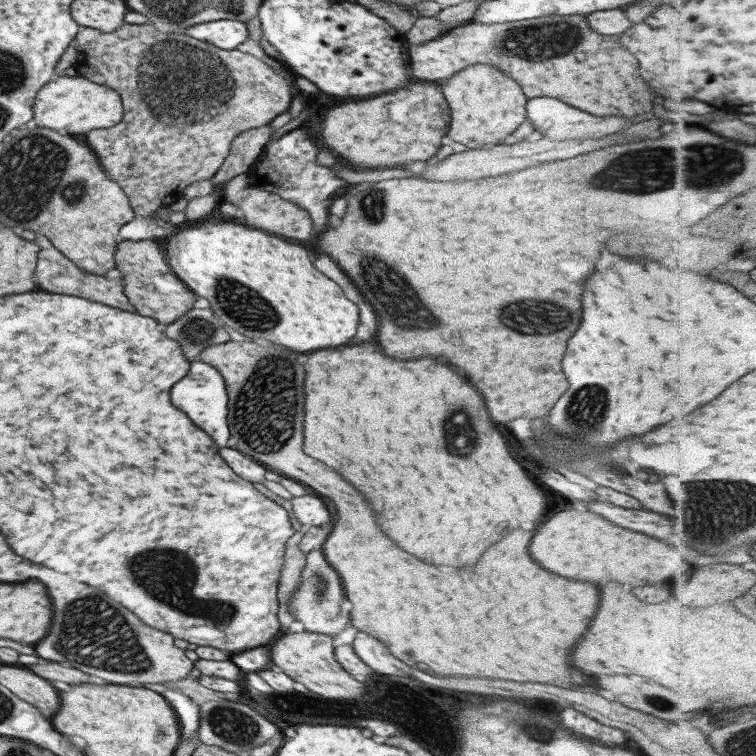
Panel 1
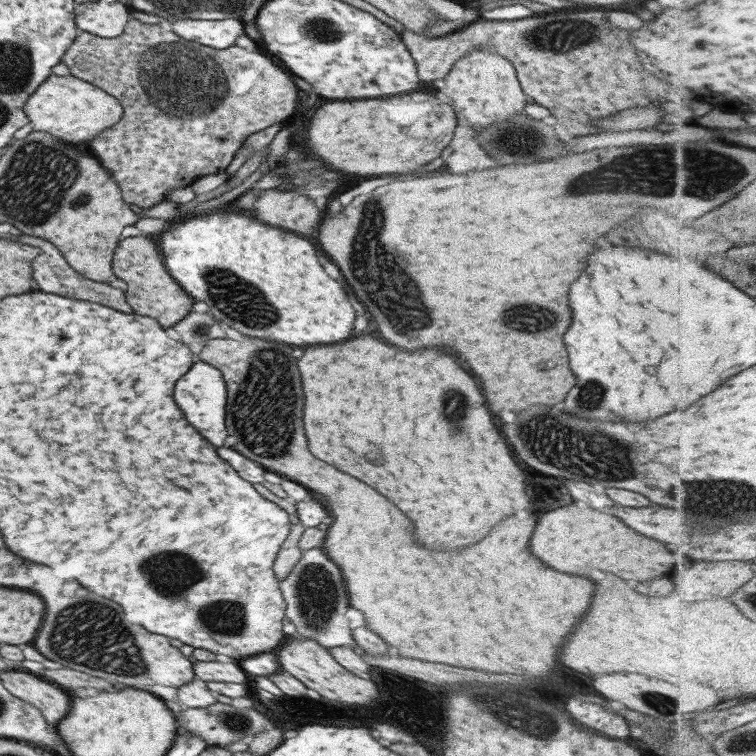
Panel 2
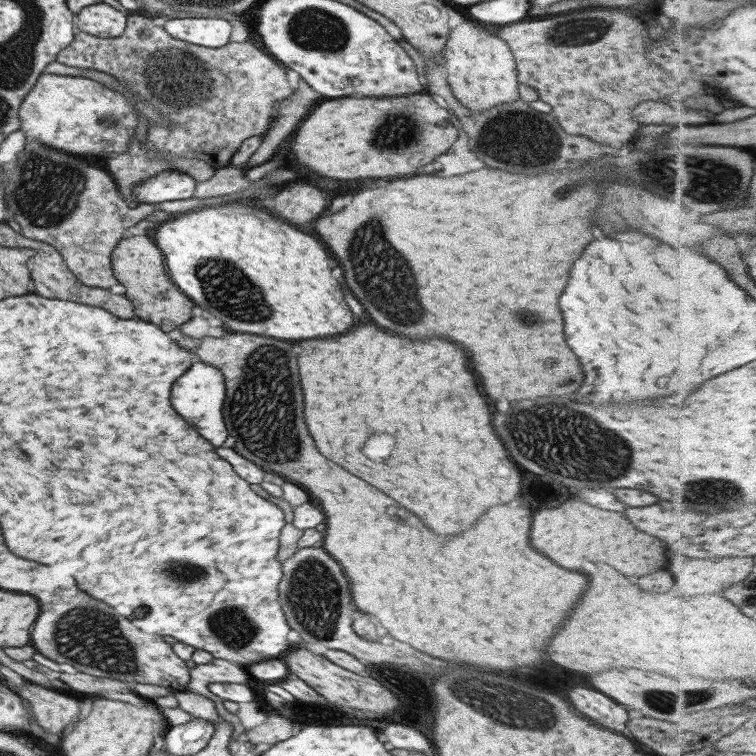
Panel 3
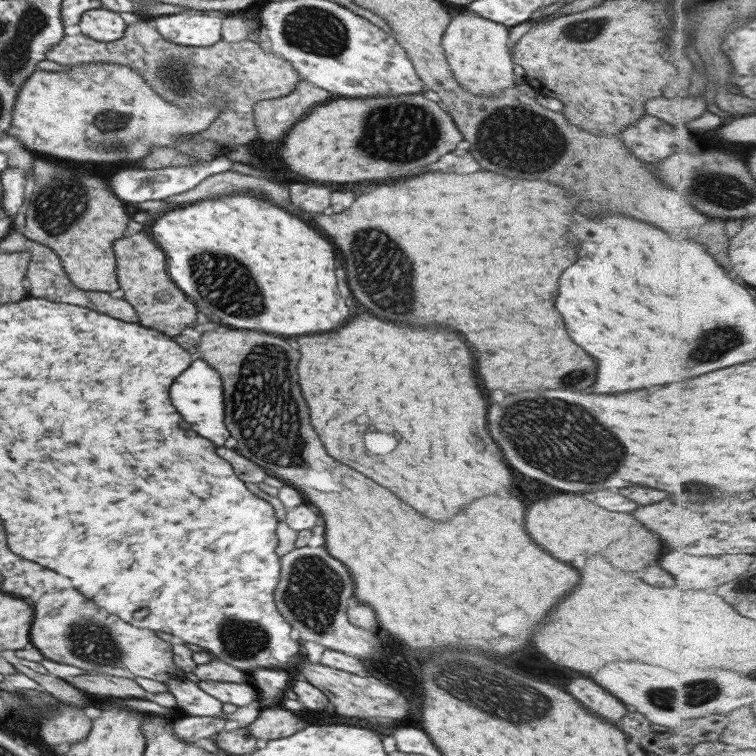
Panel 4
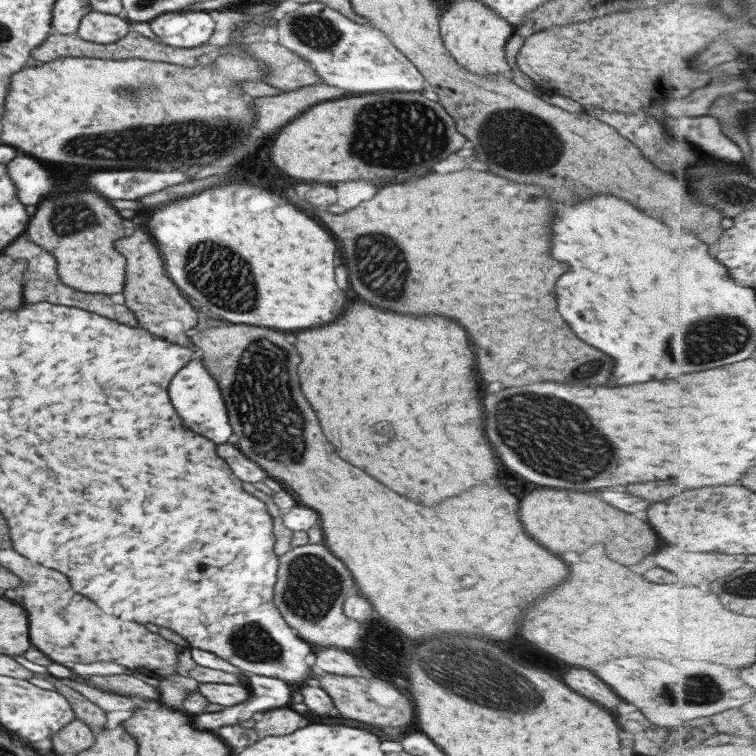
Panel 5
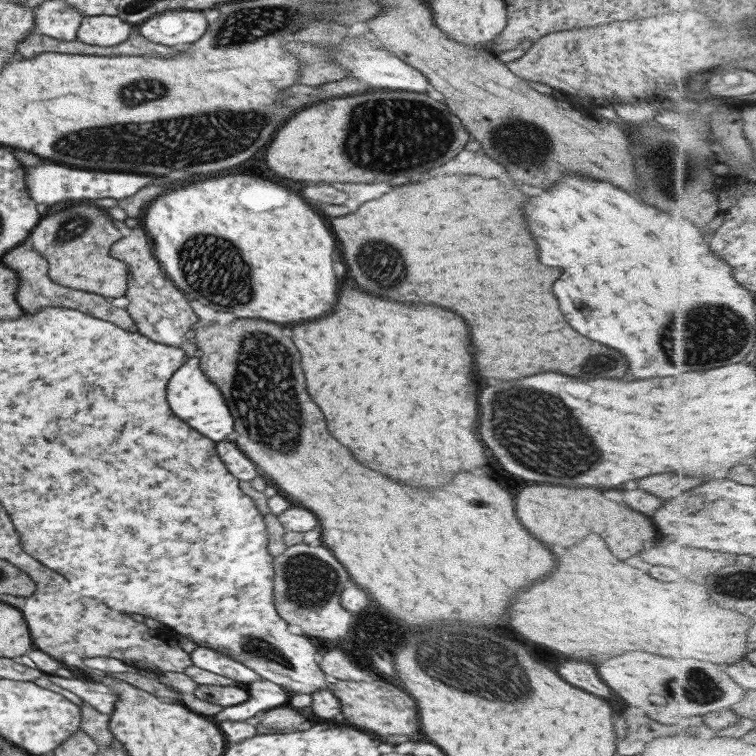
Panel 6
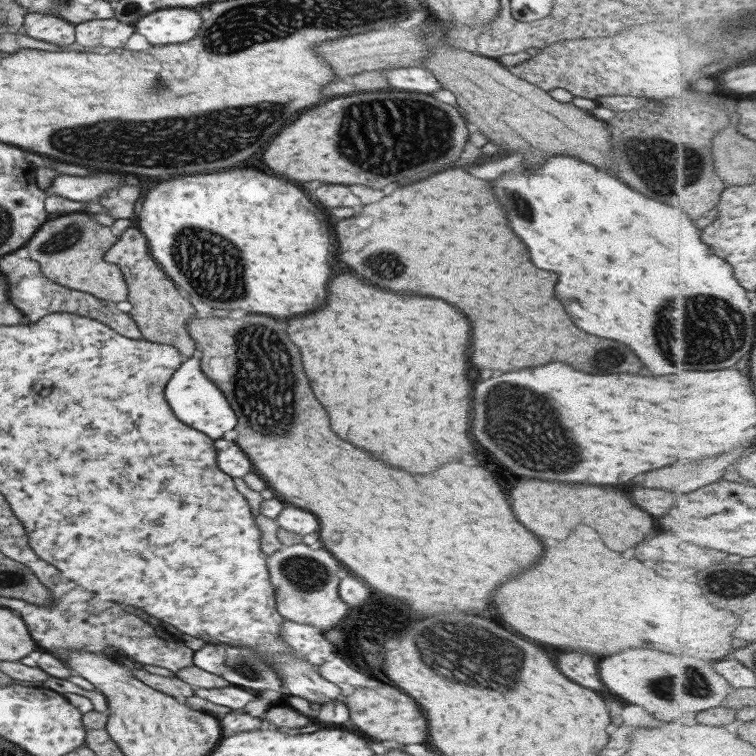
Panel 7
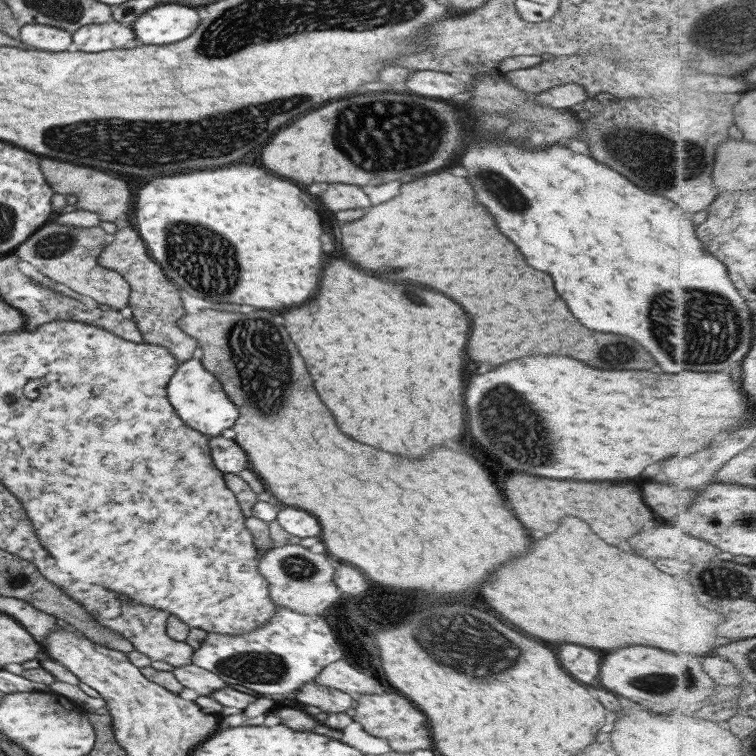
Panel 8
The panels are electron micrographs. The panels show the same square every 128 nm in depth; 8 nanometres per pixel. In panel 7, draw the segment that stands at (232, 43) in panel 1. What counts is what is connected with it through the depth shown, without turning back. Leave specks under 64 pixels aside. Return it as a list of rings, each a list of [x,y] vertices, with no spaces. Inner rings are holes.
[[[169,7],[150,12],[132,25],[151,45],[179,45],[195,36],[201,18],[188,8]]]

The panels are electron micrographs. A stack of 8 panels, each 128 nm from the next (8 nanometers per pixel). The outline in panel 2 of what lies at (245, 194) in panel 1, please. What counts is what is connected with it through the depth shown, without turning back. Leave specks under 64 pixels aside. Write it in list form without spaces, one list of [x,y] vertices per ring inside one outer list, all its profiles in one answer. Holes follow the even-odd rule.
[[[276,189],[255,190],[244,192],[258,193],[254,201],[253,212],[255,219],[279,229],[298,234],[309,234],[319,225],[321,218],[319,208],[313,199],[293,191],[278,191]]]

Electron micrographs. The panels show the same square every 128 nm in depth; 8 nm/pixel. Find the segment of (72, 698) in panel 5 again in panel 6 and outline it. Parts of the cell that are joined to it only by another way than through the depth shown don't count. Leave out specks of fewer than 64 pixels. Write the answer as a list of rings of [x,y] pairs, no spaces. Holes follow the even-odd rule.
[[[85,702],[79,706],[79,710],[81,718],[78,730],[85,732],[98,748],[111,746],[114,738],[108,730],[110,715],[108,713],[100,713]]]

